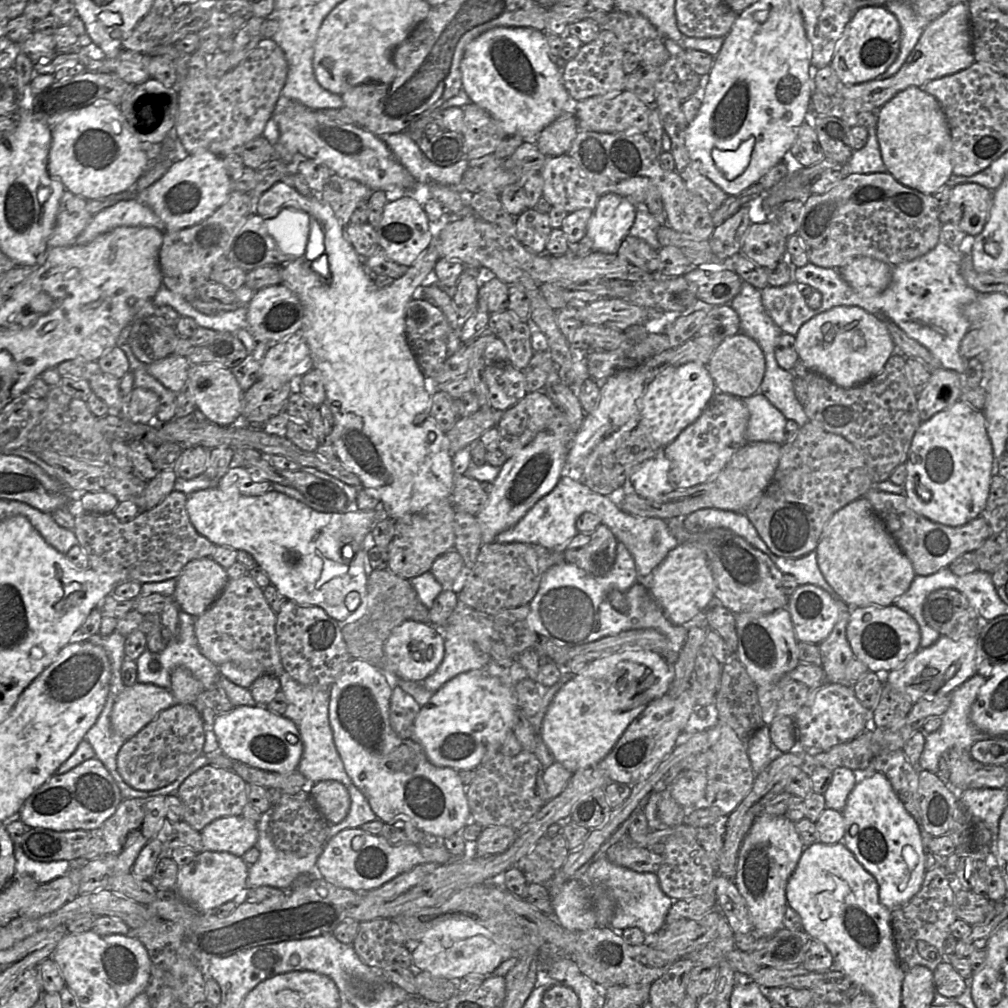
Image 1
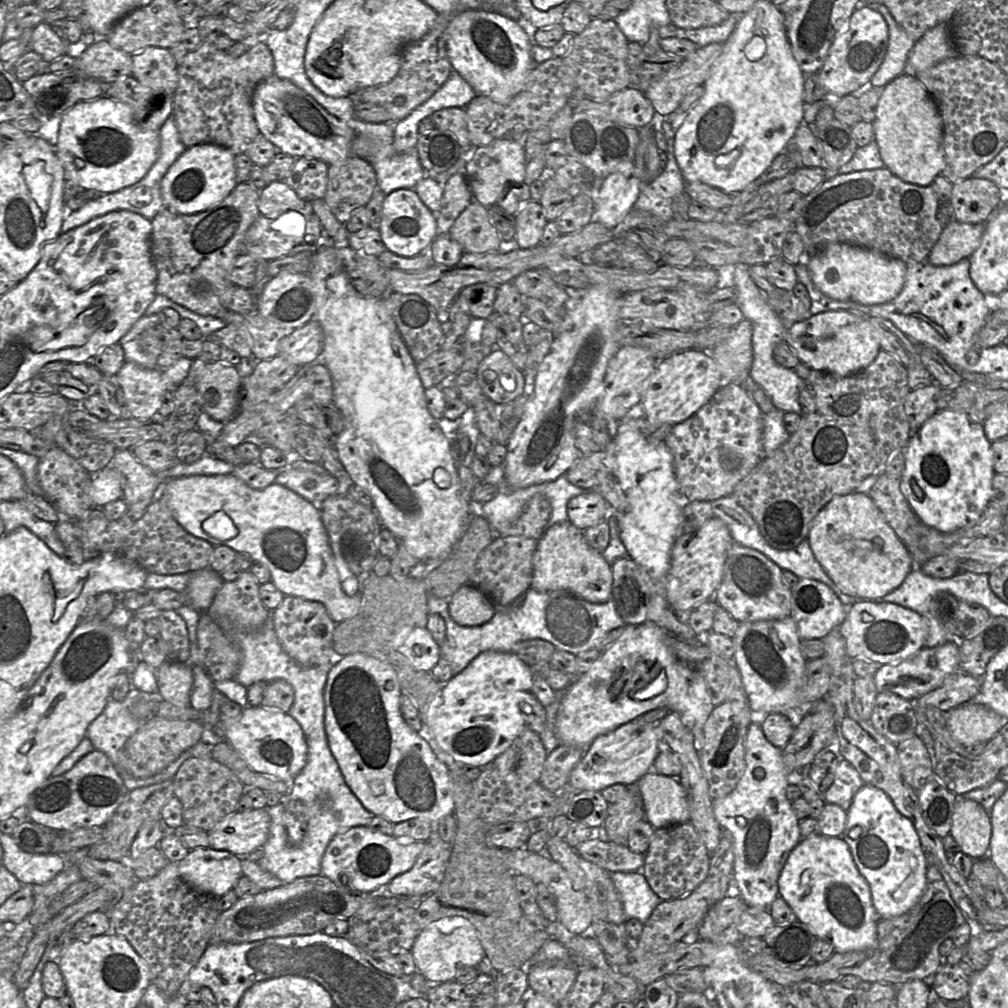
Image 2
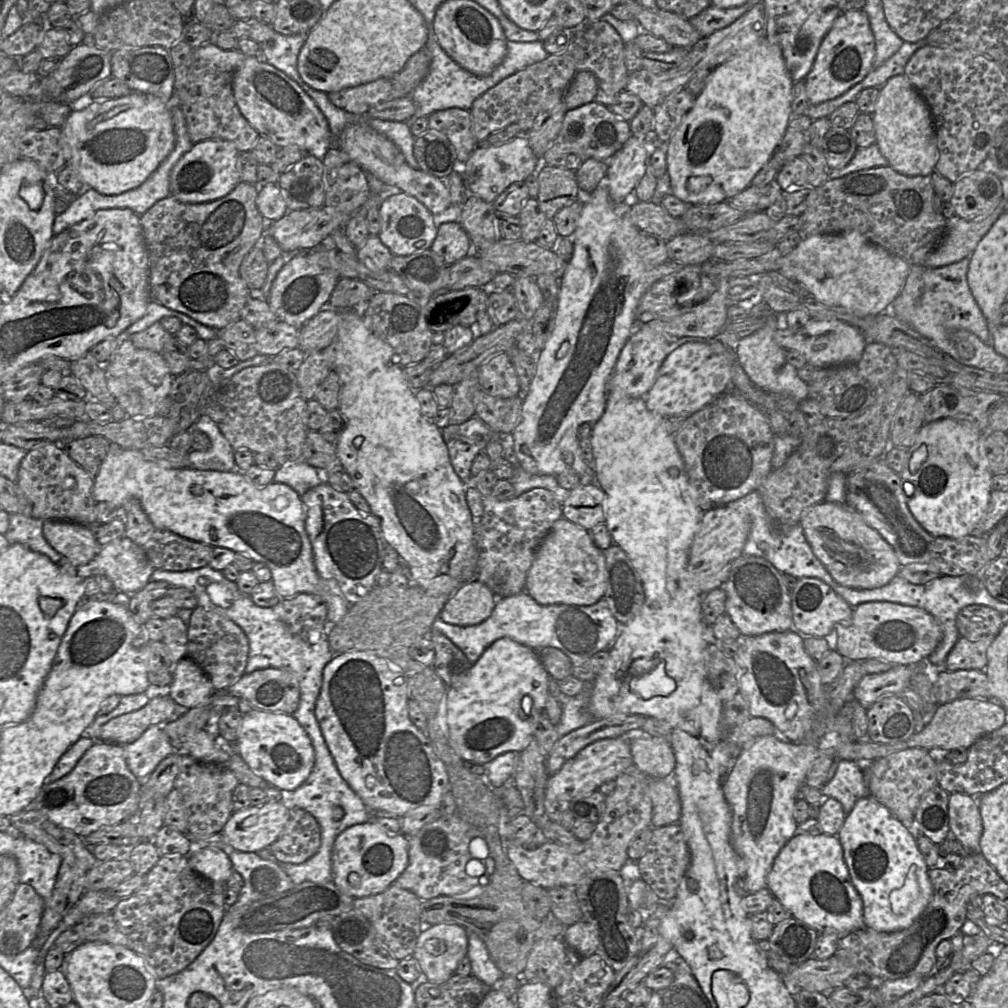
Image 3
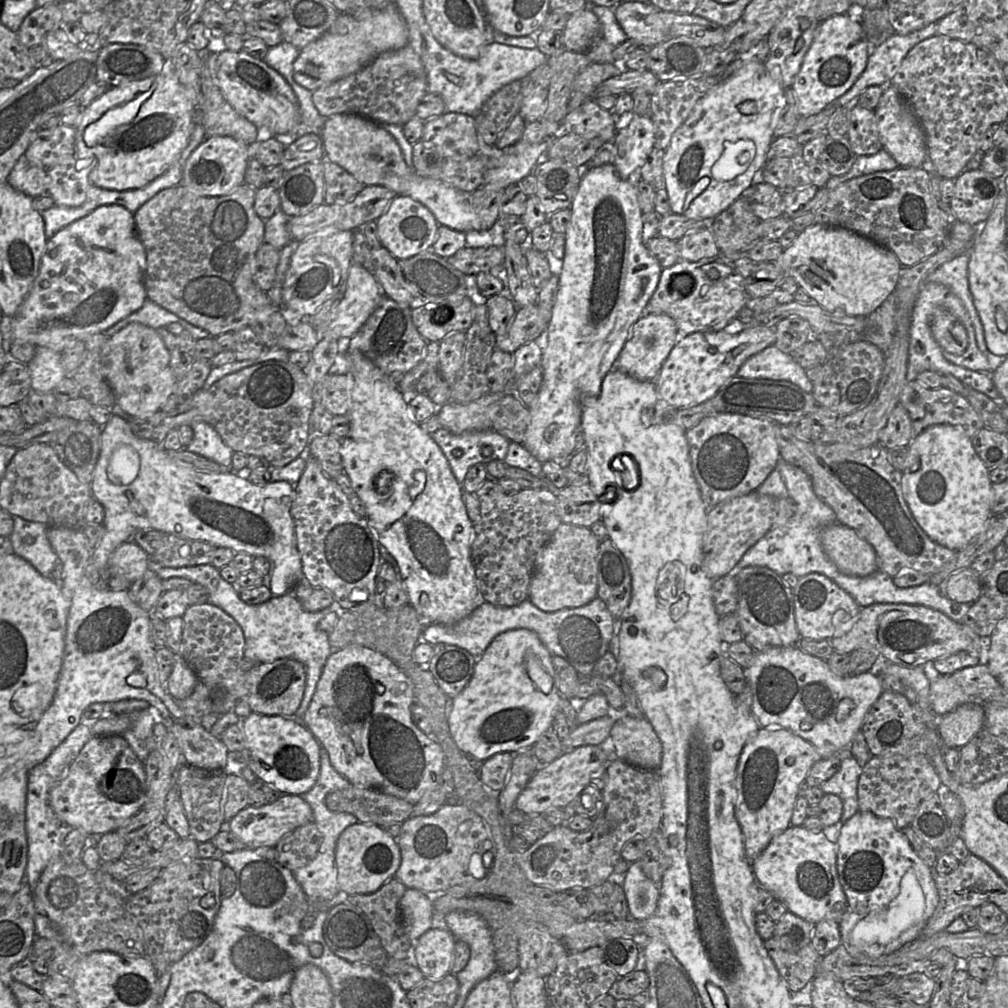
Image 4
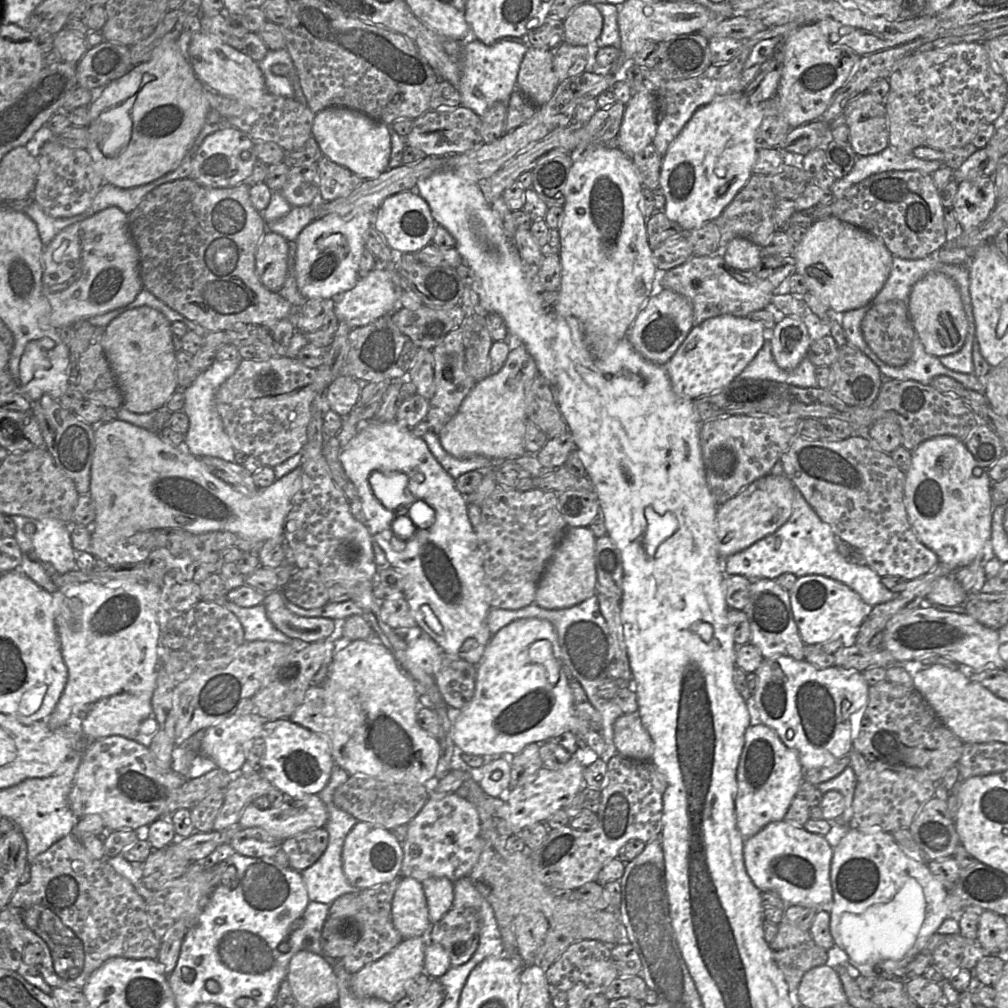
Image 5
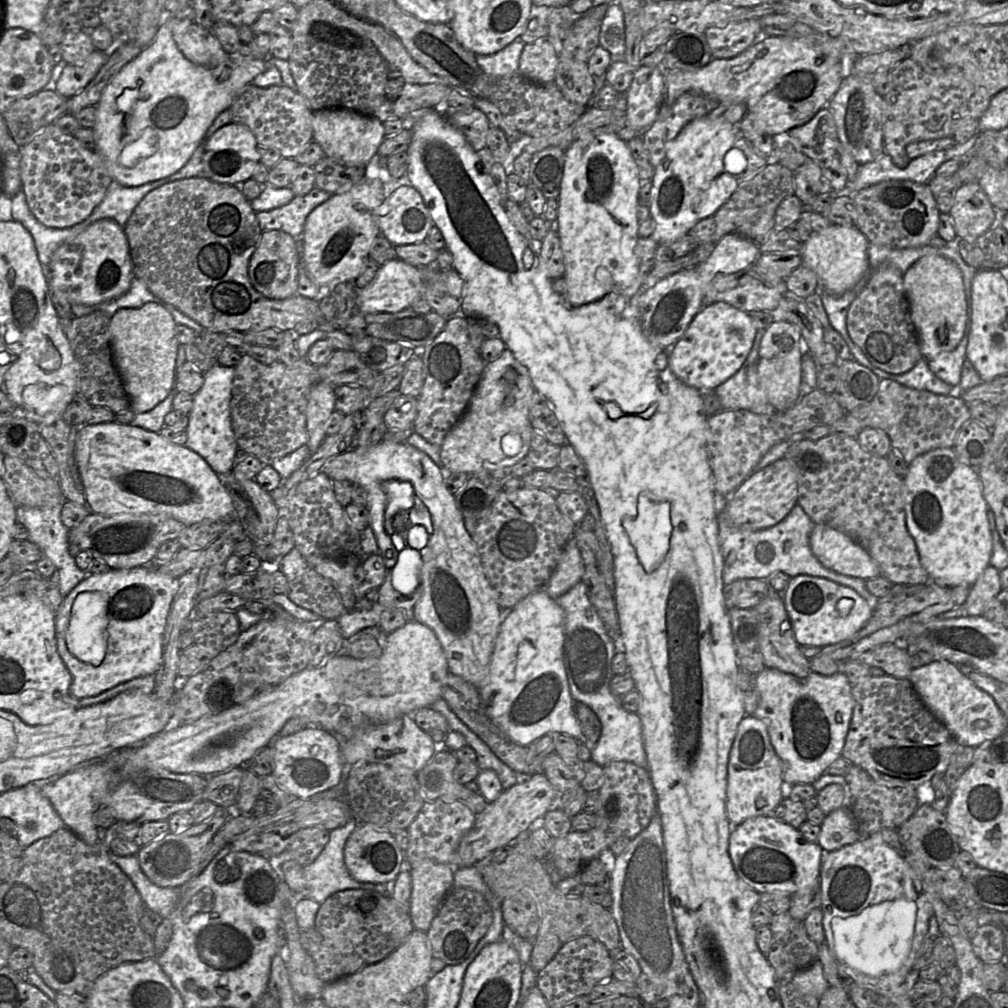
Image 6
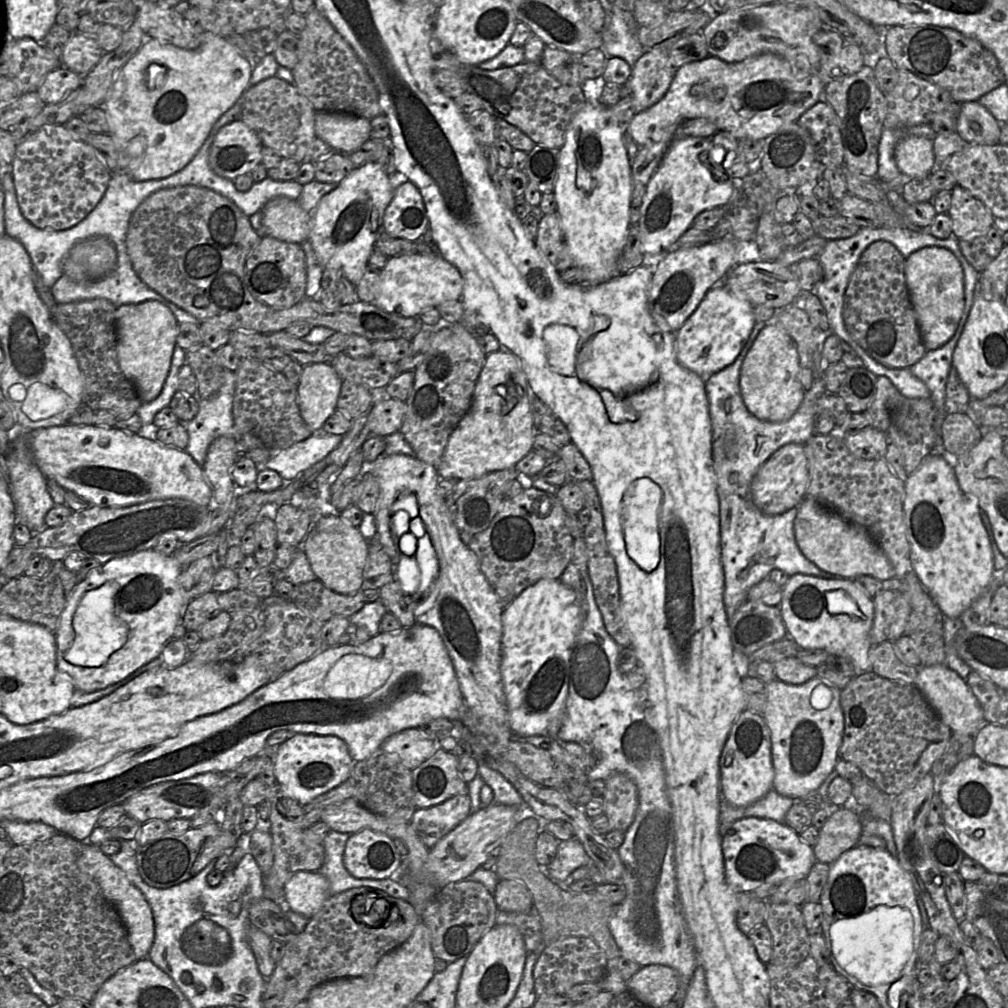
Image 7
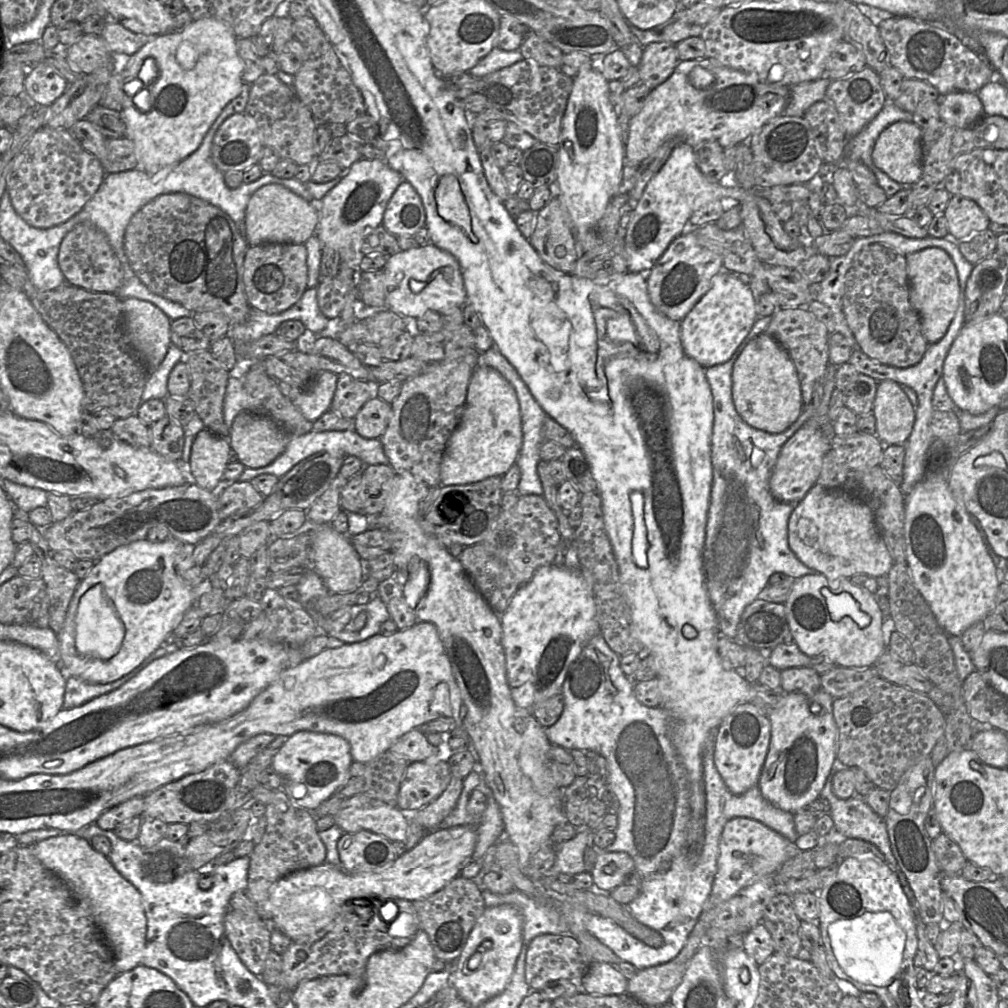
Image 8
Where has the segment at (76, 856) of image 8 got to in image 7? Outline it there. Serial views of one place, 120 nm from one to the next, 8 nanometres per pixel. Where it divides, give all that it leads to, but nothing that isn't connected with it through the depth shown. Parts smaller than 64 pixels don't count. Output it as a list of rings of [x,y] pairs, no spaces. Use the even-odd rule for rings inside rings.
[[[85,843],[83,857],[84,864],[89,868],[89,874],[98,883],[103,896],[117,909],[137,960],[146,958],[154,942],[155,923],[151,907],[143,893],[130,882],[125,873],[102,852],[99,846]]]

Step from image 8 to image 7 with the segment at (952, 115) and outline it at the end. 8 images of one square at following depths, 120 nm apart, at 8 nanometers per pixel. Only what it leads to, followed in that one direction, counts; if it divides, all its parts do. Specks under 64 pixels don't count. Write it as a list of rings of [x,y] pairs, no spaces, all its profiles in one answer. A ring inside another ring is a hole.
[[[978,101],[961,103],[957,120],[957,133],[971,144],[999,144],[1000,122]]]

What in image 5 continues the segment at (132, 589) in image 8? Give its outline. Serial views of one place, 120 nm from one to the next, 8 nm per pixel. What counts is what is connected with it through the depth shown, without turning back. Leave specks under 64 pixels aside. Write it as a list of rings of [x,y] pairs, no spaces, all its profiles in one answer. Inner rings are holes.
[[[110,580],[88,581],[58,590],[62,591],[65,599],[60,606],[55,624],[68,679],[55,709],[46,719],[48,726],[52,730],[67,728],[72,723],[72,709],[76,705],[93,704],[120,693],[153,694],[156,687],[158,644],[161,635],[158,612],[165,598],[166,589],[147,582]],[[135,675],[140,677],[139,683],[133,681]]]

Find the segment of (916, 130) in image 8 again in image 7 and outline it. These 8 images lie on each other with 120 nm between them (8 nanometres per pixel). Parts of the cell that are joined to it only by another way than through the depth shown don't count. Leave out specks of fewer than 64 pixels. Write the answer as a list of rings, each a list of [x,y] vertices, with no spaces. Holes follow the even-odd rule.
[[[908,136],[895,146],[894,159],[902,174],[912,179],[930,177],[934,165],[933,142],[923,136]]]

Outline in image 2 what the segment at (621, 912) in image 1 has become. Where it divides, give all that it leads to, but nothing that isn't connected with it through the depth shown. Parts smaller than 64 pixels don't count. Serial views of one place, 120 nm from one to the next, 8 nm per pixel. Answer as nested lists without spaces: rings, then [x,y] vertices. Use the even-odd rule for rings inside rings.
[[[642,870],[641,872],[610,872],[610,876],[619,893],[627,919],[636,918],[645,924],[655,908],[664,901],[652,890]]]

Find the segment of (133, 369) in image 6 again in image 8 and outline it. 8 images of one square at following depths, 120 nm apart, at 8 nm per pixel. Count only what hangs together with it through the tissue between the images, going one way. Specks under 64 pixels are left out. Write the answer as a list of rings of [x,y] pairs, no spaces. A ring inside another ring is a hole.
[[[123,300],[124,330],[131,348],[141,357],[148,371],[164,360],[171,345],[172,320],[157,306],[145,300]]]

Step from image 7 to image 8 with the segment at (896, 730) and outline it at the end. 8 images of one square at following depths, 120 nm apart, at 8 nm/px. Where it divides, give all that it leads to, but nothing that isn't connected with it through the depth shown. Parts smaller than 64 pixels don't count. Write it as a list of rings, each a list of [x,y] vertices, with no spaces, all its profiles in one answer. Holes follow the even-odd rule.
[[[875,677],[855,692],[833,701],[833,716],[838,729],[838,761],[846,766],[864,771],[873,784],[891,792],[903,774],[921,759],[931,756],[936,743],[944,736],[945,715],[928,697],[917,691],[899,686],[880,677]]]

